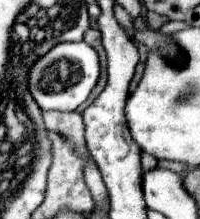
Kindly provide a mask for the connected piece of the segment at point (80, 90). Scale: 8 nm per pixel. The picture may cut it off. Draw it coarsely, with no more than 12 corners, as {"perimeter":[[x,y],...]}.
{"perimeter":[[85,41],[55,45],[29,89],[43,111],[75,111],[99,79]]}

